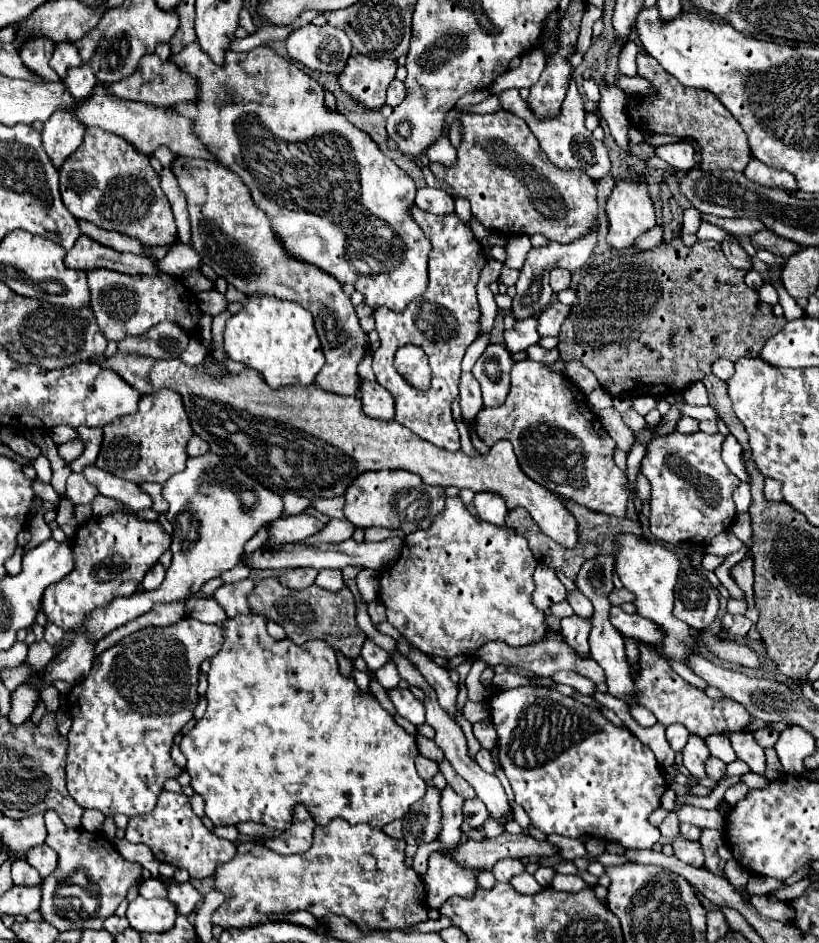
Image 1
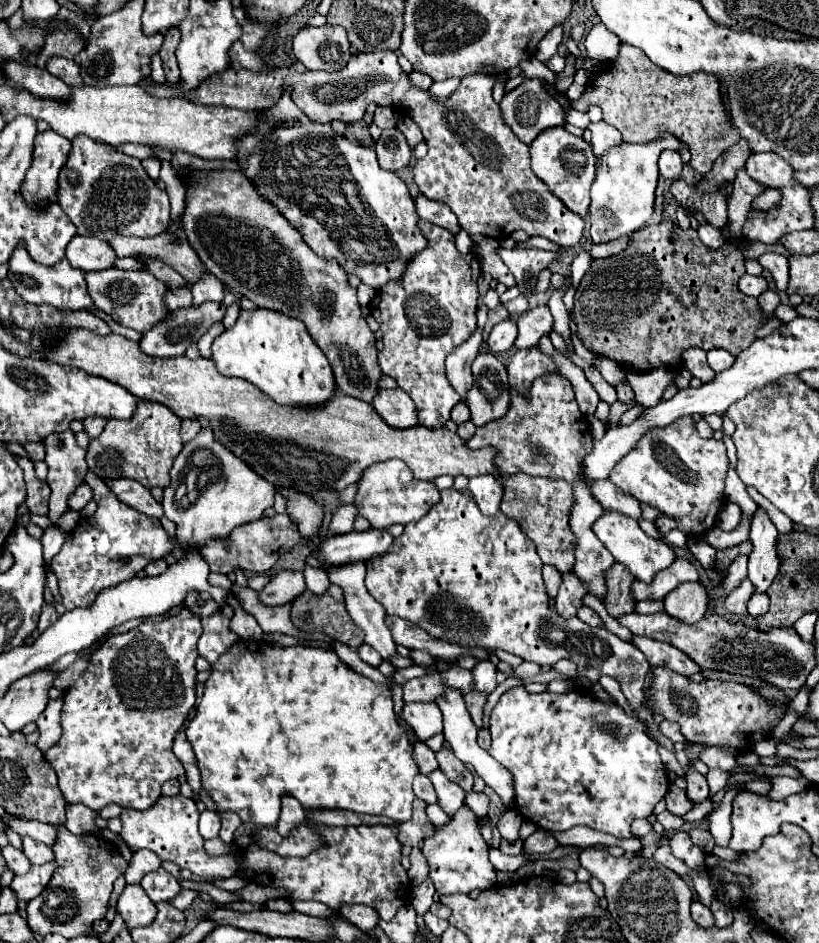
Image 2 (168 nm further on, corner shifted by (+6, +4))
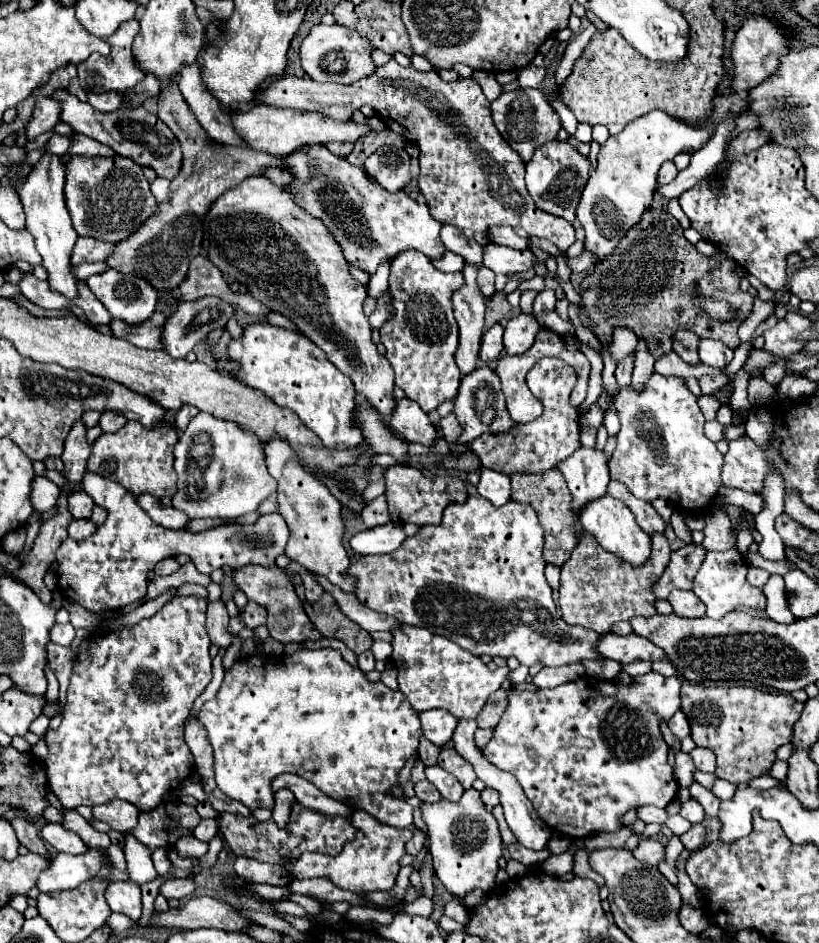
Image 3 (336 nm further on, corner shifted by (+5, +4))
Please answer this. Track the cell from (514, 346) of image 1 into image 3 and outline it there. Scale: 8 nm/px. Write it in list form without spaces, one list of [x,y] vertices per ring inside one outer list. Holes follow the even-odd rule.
[[[493,325],[481,337],[479,359],[481,361],[495,361],[495,359],[499,359],[501,351],[503,351],[503,327],[501,325]]]

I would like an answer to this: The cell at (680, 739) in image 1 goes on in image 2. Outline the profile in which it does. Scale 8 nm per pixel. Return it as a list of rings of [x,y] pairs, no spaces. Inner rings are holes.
[[[662,721],[662,723],[660,723],[660,729],[662,729],[662,735],[664,735],[666,739],[670,739],[674,745],[682,745],[682,743],[684,743],[684,737],[682,737],[680,727],[678,727],[676,723],[672,723],[672,721]]]

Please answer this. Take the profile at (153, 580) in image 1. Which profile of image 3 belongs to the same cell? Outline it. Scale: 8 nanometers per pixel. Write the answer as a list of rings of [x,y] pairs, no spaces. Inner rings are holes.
[[[169,557],[169,559],[163,559],[159,561],[159,565],[155,565],[155,575],[173,575],[181,565],[177,563],[177,559]]]

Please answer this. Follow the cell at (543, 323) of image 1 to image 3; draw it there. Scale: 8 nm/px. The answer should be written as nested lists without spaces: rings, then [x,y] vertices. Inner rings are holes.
[[[517,315],[513,317],[507,327],[505,327],[505,335],[503,335],[503,345],[505,345],[505,353],[507,355],[521,355],[525,353],[531,345],[533,339],[539,331],[539,323],[535,317],[531,315]]]

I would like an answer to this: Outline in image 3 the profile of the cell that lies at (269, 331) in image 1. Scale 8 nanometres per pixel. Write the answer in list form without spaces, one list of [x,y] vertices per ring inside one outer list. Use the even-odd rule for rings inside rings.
[[[255,323],[245,327],[243,339],[233,339],[229,357],[241,363],[239,381],[265,393],[279,407],[287,407],[321,437],[327,449],[353,449],[363,443],[363,431],[357,423],[355,387],[325,353],[313,345],[305,335],[281,329],[269,323]]]

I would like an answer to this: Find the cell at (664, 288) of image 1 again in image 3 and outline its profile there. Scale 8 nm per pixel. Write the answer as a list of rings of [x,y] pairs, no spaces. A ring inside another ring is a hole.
[[[647,209],[641,221],[627,231],[617,251],[599,263],[583,281],[581,297],[599,337],[611,339],[615,327],[629,327],[645,339],[655,339],[655,345],[649,343],[653,357],[671,353],[671,335],[677,329],[691,329],[699,337],[719,339],[735,349],[739,345],[737,327],[741,321],[713,321],[691,301],[691,293],[697,291],[703,297],[725,299],[739,311],[739,317],[745,319],[753,309],[753,297],[739,289],[741,279],[735,275],[733,267],[735,261],[721,251],[715,257],[701,255],[695,245],[683,237],[683,227],[671,213]]]

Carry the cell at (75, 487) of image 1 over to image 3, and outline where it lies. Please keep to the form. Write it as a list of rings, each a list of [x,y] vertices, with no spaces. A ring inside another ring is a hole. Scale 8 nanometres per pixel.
[[[85,491],[71,493],[71,497],[67,497],[69,513],[71,513],[75,519],[89,519],[93,505],[95,505],[95,503],[91,501],[91,497],[89,497]]]

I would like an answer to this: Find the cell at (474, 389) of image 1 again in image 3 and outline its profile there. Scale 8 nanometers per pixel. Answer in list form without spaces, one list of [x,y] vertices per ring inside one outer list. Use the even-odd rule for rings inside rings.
[[[465,265],[463,269],[465,283],[451,297],[455,319],[459,323],[459,349],[455,361],[463,375],[475,369],[479,359],[479,345],[483,335],[483,315],[485,315],[485,297],[477,285],[477,267]]]

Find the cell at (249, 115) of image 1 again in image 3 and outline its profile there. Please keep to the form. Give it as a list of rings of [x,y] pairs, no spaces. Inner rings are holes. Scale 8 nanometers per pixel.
[[[323,145],[299,147],[295,153],[291,153],[287,157],[287,161],[291,165],[287,169],[295,175],[295,181],[289,187],[291,193],[295,193],[295,199],[301,203],[303,209],[307,209],[313,217],[319,217],[333,231],[335,239],[339,241],[339,245],[343,249],[345,259],[351,265],[373,275],[381,261],[391,261],[395,255],[399,255],[401,251],[407,251],[407,249],[421,251],[429,259],[443,257],[445,247],[443,247],[441,237],[439,237],[441,223],[431,217],[425,203],[413,201],[405,191],[397,191],[397,193],[385,191],[381,185],[377,185],[373,179],[369,179],[361,167],[347,163],[347,159],[343,159],[343,157],[335,157]]]

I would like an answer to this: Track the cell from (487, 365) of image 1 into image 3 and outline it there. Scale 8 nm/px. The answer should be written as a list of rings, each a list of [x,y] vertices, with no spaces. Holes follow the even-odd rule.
[[[479,367],[473,373],[463,375],[459,393],[455,395],[453,403],[455,403],[453,411],[457,415],[457,421],[463,427],[459,443],[469,443],[483,433],[509,433],[515,427],[505,407],[505,395],[501,391],[501,381],[491,367]]]

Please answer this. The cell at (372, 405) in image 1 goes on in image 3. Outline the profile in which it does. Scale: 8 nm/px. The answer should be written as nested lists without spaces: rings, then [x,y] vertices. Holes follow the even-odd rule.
[[[409,399],[397,401],[395,413],[389,419],[389,423],[409,443],[433,447],[437,441],[437,429],[429,421],[429,415],[415,401]]]

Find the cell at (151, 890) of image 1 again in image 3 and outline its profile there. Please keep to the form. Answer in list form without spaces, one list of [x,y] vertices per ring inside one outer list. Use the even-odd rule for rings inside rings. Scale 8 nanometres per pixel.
[[[169,879],[161,885],[161,895],[163,897],[175,897],[175,899],[183,899],[189,897],[195,891],[195,881],[193,879]]]

